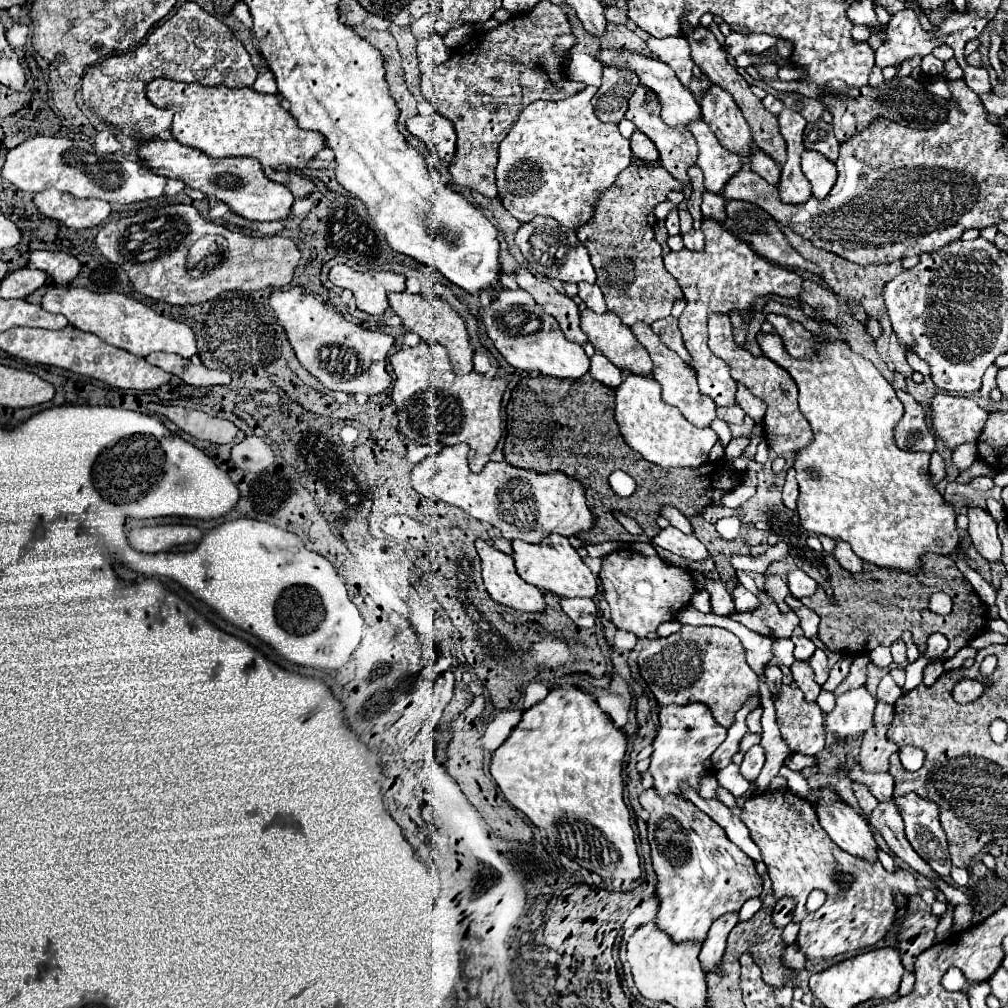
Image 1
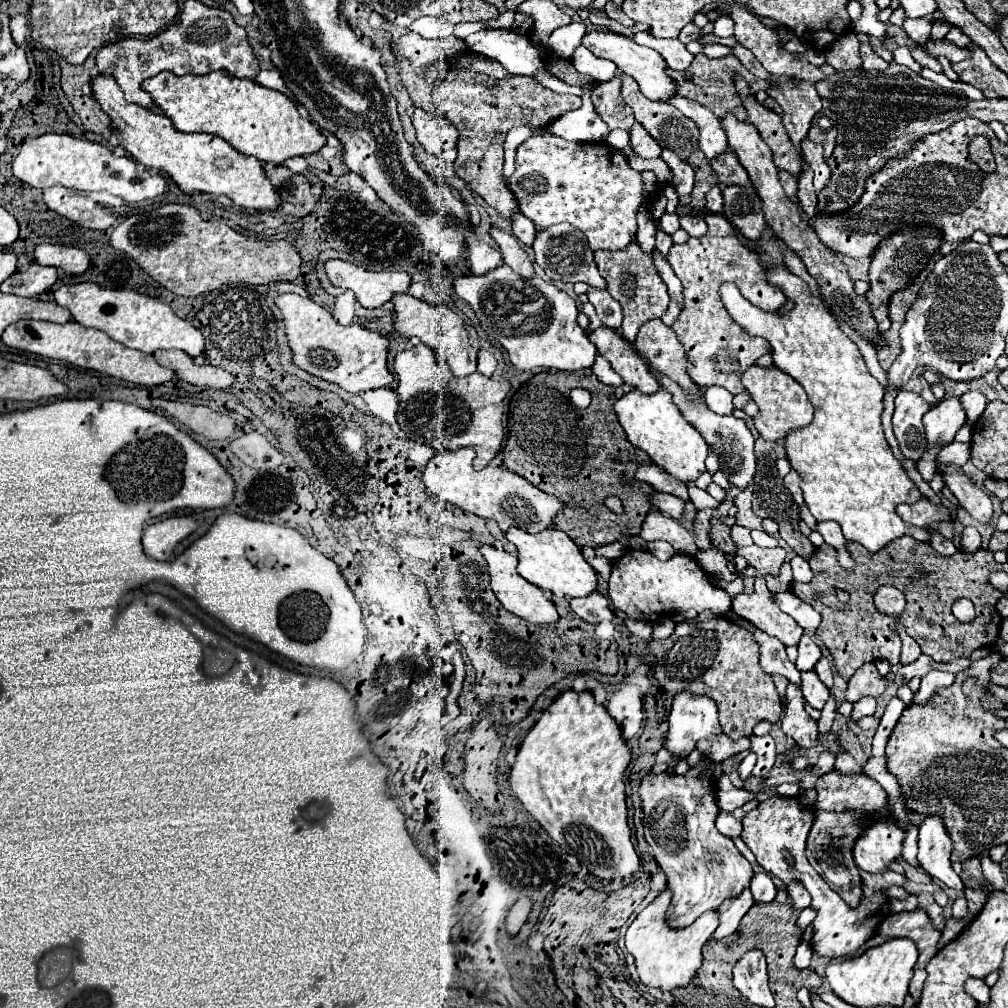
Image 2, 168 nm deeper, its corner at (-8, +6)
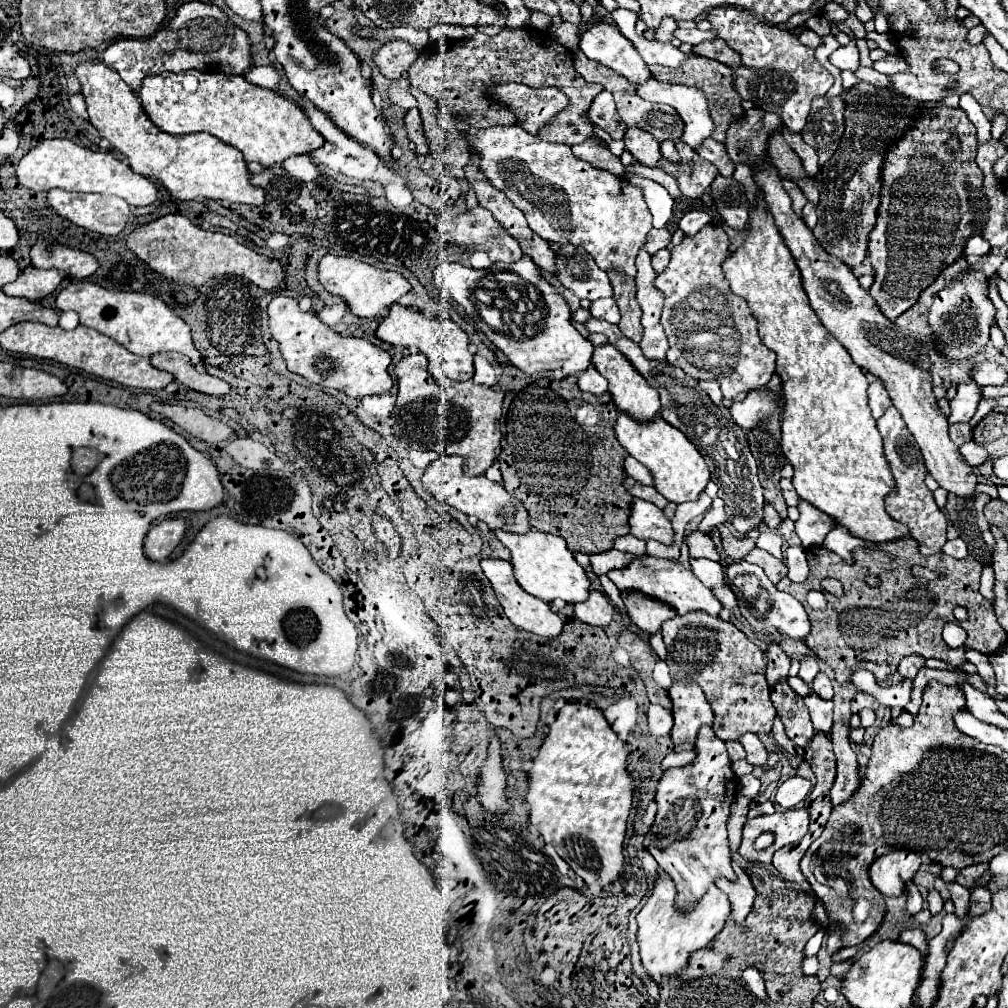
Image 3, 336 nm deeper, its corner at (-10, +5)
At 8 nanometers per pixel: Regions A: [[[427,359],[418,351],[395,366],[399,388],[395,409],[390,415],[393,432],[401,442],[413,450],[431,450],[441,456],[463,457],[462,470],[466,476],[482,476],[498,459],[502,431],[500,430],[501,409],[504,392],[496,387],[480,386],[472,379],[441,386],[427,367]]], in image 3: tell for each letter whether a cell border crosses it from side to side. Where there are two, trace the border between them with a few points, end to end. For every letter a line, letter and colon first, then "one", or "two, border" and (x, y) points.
A: one

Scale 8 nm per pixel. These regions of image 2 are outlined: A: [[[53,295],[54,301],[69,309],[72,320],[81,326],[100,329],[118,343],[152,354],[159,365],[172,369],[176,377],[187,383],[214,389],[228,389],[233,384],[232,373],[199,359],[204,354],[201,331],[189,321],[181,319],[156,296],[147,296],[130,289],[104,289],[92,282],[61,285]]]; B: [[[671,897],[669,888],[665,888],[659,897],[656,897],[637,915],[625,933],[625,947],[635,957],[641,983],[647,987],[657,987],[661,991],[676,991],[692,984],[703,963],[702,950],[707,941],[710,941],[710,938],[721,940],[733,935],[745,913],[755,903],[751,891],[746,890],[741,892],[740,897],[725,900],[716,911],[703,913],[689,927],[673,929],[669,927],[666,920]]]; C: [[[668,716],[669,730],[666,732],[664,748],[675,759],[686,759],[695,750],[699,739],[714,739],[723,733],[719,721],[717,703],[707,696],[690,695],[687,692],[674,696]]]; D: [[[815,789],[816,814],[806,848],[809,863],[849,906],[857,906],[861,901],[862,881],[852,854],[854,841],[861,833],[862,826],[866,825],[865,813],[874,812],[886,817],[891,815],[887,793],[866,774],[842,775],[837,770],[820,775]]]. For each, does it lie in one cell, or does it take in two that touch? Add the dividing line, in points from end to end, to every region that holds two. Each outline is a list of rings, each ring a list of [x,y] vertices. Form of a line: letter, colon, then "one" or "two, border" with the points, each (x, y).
A: two, border (152, 354), (158, 348), (180, 349), (198, 358)
B: two, border (716, 911), (718, 924), (711, 933), (712, 937)
C: one
D: two, border (816, 810), (835, 812), (862, 811), (864, 813)

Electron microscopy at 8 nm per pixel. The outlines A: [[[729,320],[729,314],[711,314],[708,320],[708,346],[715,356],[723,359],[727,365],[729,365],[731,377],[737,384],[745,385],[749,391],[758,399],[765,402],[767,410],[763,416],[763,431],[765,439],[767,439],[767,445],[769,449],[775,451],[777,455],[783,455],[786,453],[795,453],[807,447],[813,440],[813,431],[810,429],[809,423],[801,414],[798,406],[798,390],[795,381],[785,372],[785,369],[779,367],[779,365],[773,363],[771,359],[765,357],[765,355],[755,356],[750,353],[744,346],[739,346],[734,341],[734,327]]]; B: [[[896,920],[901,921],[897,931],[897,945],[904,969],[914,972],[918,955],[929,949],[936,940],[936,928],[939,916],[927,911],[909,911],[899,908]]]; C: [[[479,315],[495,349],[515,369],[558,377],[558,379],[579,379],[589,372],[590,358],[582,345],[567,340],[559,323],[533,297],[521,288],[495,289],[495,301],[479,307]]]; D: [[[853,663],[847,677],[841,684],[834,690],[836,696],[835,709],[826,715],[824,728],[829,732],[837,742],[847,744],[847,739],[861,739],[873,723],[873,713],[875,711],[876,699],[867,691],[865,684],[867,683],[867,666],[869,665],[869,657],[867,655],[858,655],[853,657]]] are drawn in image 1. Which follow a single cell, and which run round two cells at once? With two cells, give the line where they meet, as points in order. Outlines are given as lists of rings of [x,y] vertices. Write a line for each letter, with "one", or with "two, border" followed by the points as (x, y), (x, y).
A: one
B: one
C: one
D: two, border (864, 687), (851, 688), (836, 696)

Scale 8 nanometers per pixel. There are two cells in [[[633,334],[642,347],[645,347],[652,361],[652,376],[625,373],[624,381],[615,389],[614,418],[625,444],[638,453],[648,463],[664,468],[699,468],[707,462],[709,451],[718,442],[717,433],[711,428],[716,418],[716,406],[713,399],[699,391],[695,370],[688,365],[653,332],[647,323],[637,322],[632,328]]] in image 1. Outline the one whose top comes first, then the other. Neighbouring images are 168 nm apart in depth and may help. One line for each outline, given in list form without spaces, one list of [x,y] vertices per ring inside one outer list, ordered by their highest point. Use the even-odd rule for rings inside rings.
[[[637,322],[632,328],[633,334],[642,347],[645,347],[649,358],[652,361],[652,376],[662,389],[663,402],[672,407],[677,407],[681,415],[689,420],[689,423],[699,428],[711,428],[713,420],[716,418],[716,406],[713,399],[699,391],[695,370],[688,365],[669,347],[662,343],[661,339],[653,332],[647,323]]]
[[[625,373],[624,381],[615,389],[614,418],[625,444],[638,453],[648,463],[664,468],[699,468],[707,462],[709,451],[718,442],[718,435],[712,428],[699,428],[689,423],[677,407],[663,402],[662,389],[653,376],[642,376]]]

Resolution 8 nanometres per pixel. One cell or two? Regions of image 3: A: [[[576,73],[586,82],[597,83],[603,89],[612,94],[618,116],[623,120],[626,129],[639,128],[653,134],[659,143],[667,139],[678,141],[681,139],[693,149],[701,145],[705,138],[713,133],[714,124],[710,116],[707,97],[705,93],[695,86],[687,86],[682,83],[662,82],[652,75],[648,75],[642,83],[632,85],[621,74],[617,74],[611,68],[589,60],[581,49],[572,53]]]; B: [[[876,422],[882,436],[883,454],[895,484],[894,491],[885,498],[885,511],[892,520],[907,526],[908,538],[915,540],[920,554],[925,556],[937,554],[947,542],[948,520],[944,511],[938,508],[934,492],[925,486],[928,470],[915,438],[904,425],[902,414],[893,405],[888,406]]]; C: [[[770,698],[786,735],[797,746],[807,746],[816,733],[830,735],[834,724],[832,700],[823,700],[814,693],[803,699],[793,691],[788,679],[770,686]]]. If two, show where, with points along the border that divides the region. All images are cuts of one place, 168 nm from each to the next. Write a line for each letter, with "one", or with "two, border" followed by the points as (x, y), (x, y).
A: two, border (634, 85), (634, 91), (640, 97), (670, 105), (674, 109), (682, 120), (680, 138)
B: one
C: two, border (804, 699), (803, 702), (807, 710), (807, 716), (816, 732)

